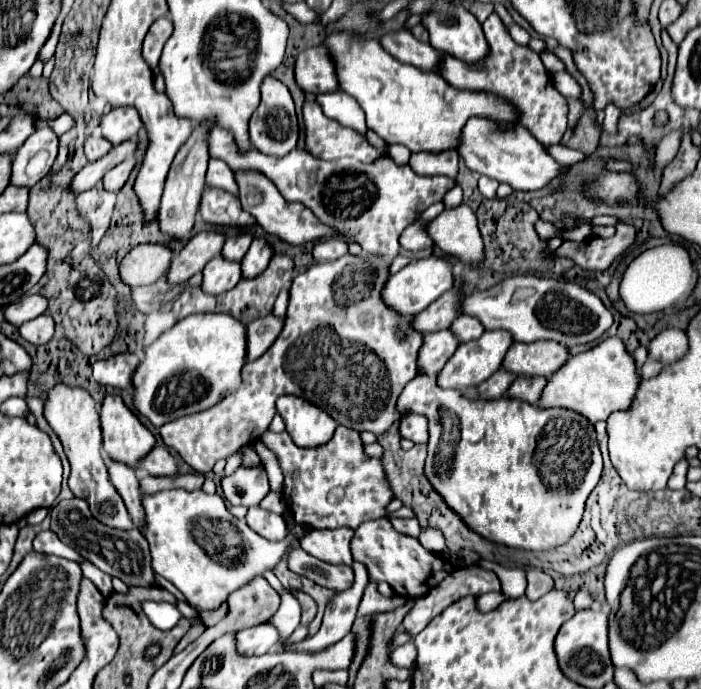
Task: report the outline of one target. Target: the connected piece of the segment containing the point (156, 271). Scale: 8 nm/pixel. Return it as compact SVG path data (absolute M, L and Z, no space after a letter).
M154 242L138 244L124 256L120 264L120 276L132 288L146 286L156 282L160 276L168 272L170 260L172 260L170 248Z

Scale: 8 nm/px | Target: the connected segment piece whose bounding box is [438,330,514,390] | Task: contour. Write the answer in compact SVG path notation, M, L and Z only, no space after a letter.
M486 330L478 340L472 342L464 342L460 344L460 348L454 352L454 356L448 360L448 364L440 370L438 374L438 382L442 388L456 388L456 390L464 390L464 388L472 388L484 380L488 380L494 372L500 370L502 360L508 352L508 348L512 346L514 338L510 332L506 330Z

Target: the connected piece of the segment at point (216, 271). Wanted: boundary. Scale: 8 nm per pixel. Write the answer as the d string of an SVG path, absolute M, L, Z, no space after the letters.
M218 254L204 268L202 288L204 288L204 292L210 292L210 294L228 292L228 288L234 288L240 278L242 278L240 262L226 260L222 254Z

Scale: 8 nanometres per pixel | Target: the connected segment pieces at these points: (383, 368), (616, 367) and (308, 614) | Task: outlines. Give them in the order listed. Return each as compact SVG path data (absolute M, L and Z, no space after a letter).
M344 254L338 260L314 264L304 274L298 274L290 288L290 304L284 330L264 356L244 366L244 384L232 392L232 396L226 396L220 404L208 408L208 412L198 412L196 416L184 416L164 424L160 428L164 444L174 448L196 472L208 474L212 472L216 460L228 458L242 446L252 446L260 440L276 414L276 400L284 394L298 396L322 408L340 426L358 432L368 430L378 436L384 434L396 420L402 420L400 412L396 410L396 402L402 388L418 374L418 352L424 342L424 334L412 328L414 316L402 316L384 304L382 290L388 276L390 260L384 260L378 254L370 258L364 254Z
M606 338L592 350L570 356L570 360L548 380L538 406L568 408L582 416L588 416L588 420L592 422L598 422L606 420L616 410L628 410L634 402L638 386L640 372L634 364L632 354L626 350L620 338Z
M290 590L290 592L296 596L296 600L302 606L302 626L308 626L314 620L314 616L316 616L316 610L318 610L316 602L304 592L296 592L296 590Z

